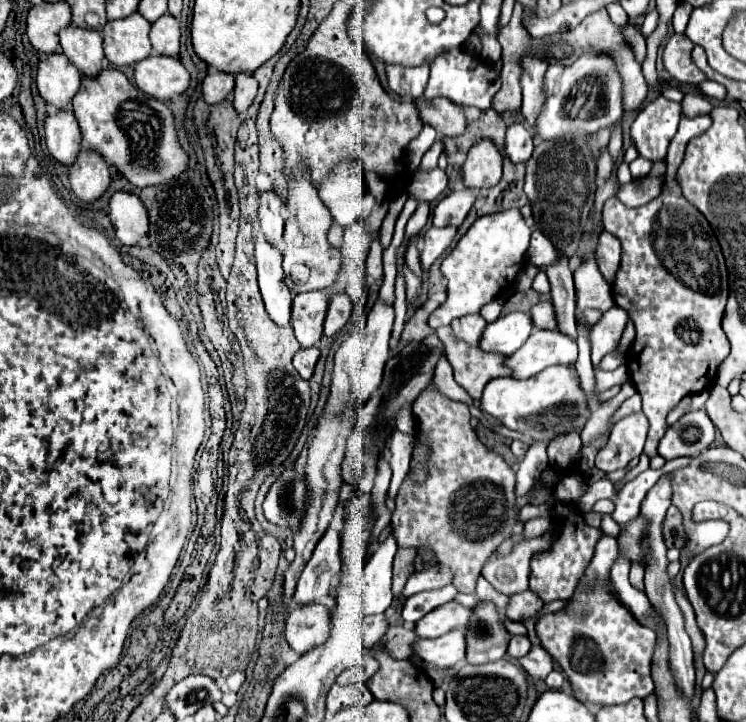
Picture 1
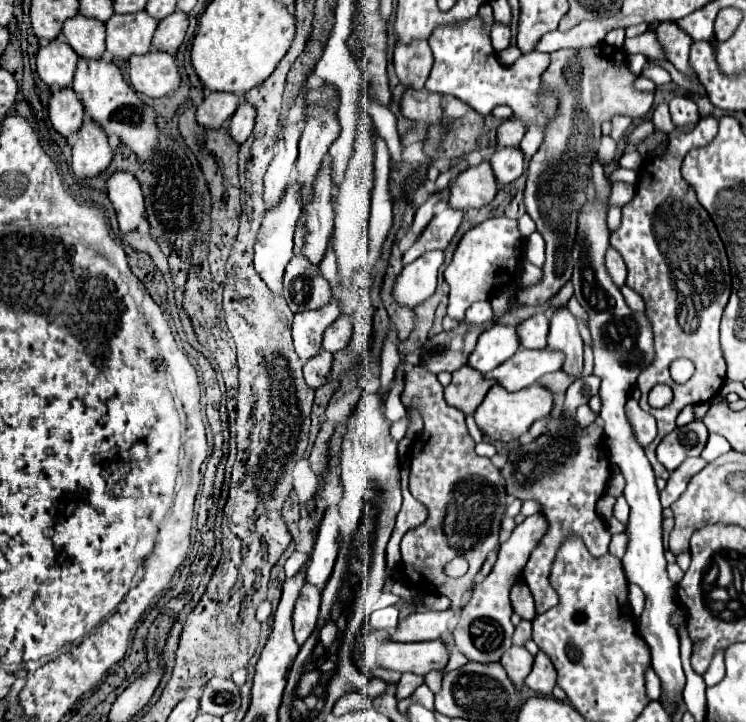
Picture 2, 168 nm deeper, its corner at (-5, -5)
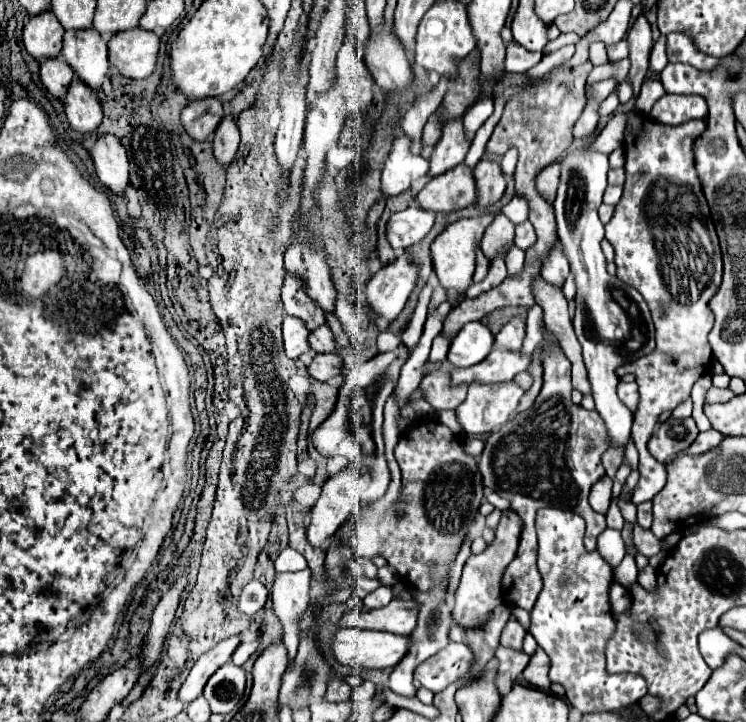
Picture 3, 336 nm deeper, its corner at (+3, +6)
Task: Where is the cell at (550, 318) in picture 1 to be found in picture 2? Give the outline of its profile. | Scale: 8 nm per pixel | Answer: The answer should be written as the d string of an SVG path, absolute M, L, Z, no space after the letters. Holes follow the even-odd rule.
M536 314L528 320L524 320L518 328L518 340L522 348L530 350L542 350L546 348L546 336L548 336L548 318L544 314Z

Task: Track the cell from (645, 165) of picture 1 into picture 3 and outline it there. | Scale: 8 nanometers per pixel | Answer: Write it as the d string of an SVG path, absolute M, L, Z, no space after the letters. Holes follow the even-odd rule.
M584 147L568 151L562 165L554 209L558 221L558 237L564 247L566 259L570 261L570 271L576 283L576 315L572 325L584 349L584 363L588 381L592 385L596 411L602 415L602 421L606 425L610 447L626 451L634 415L630 409L626 409L616 393L620 381L616 369L626 363L626 357L642 357L654 351L656 345L654 325L646 301L634 287L618 281L606 271L606 259L600 249L600 241L604 239L604 225L598 217L598 207L602 205L602 193L608 185L608 169L608 155L586 151Z

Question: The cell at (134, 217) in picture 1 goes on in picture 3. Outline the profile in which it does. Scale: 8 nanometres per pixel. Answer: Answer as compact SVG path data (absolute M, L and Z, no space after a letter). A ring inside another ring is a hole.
M104 135L94 143L90 155L96 167L98 179L112 193L124 195L130 185L130 177L128 177L126 149L120 145L120 141L114 135Z

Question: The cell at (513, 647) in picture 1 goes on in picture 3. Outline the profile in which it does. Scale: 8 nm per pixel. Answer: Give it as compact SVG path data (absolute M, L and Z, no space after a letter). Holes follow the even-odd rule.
M500 645L496 649L496 659L498 659L498 673L508 675L510 679L516 679L524 671L524 667L528 665L530 657L524 651L506 649Z

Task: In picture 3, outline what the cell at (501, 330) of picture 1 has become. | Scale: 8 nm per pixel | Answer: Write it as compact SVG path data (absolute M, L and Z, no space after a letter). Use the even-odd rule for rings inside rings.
M466 323L452 339L448 361L454 367L470 367L488 357L494 347L494 335L484 323Z

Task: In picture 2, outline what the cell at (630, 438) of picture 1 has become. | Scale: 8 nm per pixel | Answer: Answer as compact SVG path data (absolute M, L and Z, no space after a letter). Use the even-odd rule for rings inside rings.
M630 398L626 402L626 416L628 420L632 422L634 426L634 432L636 432L636 438L642 446L650 444L654 438L656 438L656 420L652 414L644 412L640 406L638 406L638 400Z

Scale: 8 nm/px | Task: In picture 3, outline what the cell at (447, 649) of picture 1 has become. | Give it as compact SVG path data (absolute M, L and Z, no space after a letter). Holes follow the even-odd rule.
M338 629L332 643L334 655L340 663L350 667L384 669L396 667L410 651L410 637L386 631Z

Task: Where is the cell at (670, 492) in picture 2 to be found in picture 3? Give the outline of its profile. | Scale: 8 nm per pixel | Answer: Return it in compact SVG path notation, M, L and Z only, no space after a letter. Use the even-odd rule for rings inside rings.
M710 429L710 431L706 431L706 433L700 433L700 435L696 437L696 441L694 441L688 449L684 449L682 453L684 453L684 455L700 455L700 453L706 453L706 451L714 449L720 441L722 441L722 433Z

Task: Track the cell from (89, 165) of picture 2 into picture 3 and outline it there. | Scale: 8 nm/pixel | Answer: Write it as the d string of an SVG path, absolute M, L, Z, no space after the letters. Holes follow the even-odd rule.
M74 77L68 93L66 93L66 117L74 131L88 133L96 131L102 123L102 107L94 93L78 79Z

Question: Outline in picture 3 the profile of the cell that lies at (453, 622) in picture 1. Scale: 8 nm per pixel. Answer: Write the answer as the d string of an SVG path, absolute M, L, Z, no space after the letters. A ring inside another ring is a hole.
M392 599L382 609L352 609L340 619L340 627L376 629L398 635L410 635L418 623L418 603L414 599Z

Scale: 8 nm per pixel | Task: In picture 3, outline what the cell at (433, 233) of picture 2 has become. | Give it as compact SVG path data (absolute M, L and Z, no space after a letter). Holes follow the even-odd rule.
M416 203L408 209L394 213L388 221L388 241L396 251L404 251L422 241L434 227L436 213L420 209Z

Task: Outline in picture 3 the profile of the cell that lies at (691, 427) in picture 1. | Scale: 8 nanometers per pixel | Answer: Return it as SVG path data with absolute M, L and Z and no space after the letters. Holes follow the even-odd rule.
M670 417L652 433L648 441L648 451L652 453L654 459L658 459L660 463L666 463L674 459L680 451L684 451L696 439L696 435L698 435L698 429L692 417L688 419Z

